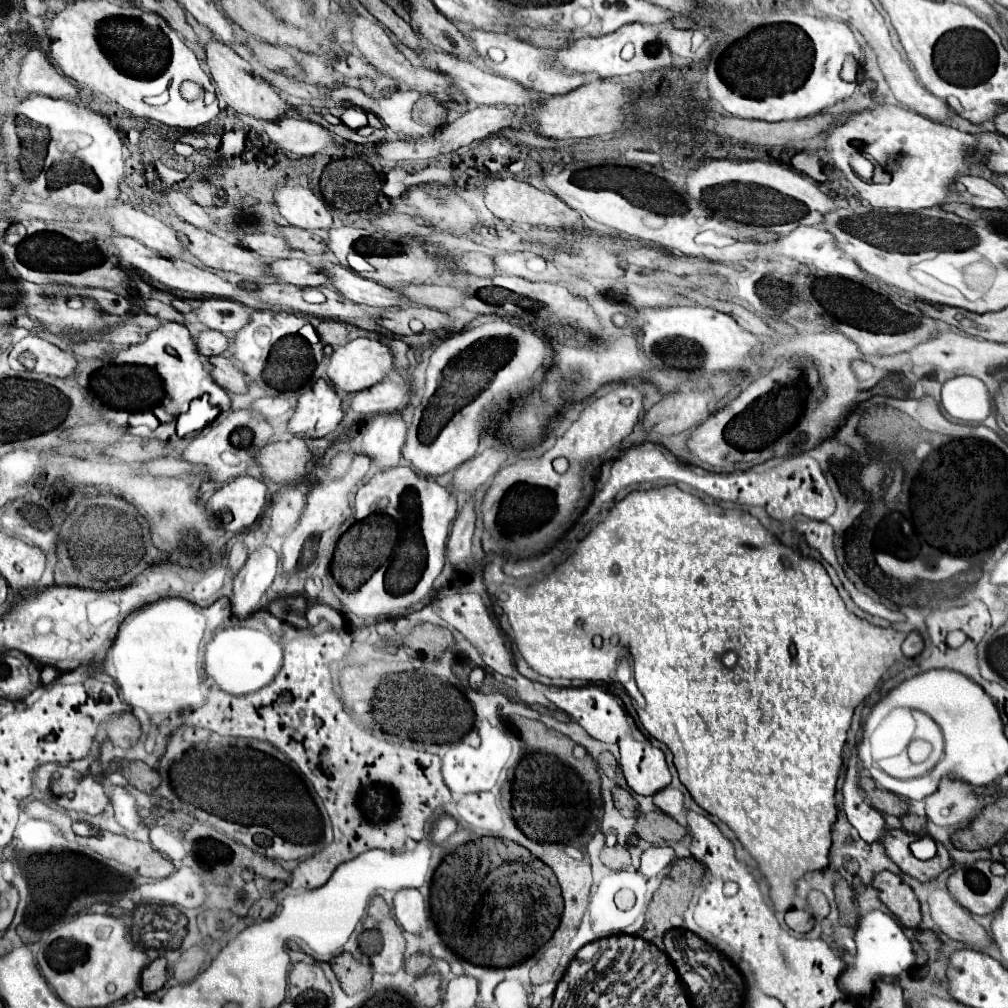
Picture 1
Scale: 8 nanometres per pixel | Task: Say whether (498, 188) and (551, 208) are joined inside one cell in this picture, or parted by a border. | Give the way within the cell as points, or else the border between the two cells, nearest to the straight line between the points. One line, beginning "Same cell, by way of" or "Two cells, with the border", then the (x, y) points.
Same cell, by way of (521, 205)

